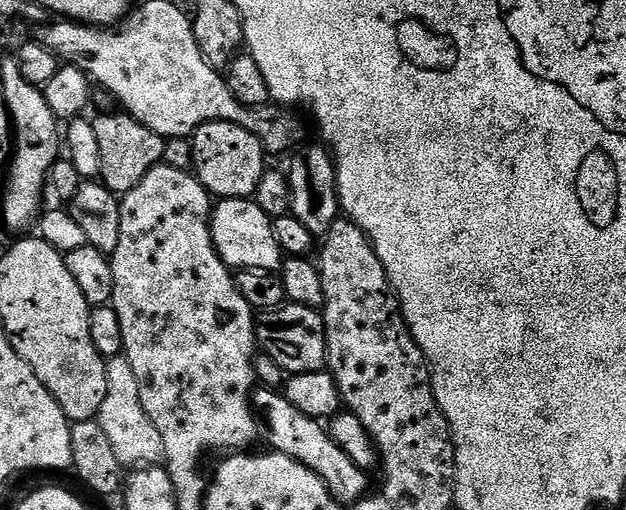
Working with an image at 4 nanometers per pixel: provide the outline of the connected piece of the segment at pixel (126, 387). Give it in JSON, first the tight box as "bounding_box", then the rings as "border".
{"bounding_box":[96,354,165,469],"border":[[[124,354],[117,355],[106,362],[105,372],[107,397],[103,397],[103,405],[99,408],[96,421],[115,448],[122,468],[144,469],[160,464],[165,458],[163,437],[159,437],[159,429],[155,429],[151,417],[147,417],[143,409],[143,401],[139,401],[139,384],[131,370],[131,361],[127,361]]]}

